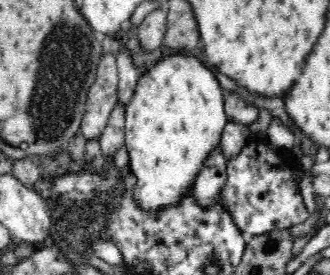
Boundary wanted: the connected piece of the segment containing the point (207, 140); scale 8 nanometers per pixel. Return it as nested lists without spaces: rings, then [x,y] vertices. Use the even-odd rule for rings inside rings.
[[[171,54],[143,74],[124,112],[124,144],[129,155],[128,171],[133,177],[129,193],[137,211],[151,219],[159,213],[181,208],[183,198],[192,194],[199,176],[219,151],[227,123],[223,91],[213,76],[213,70],[195,57]]]

